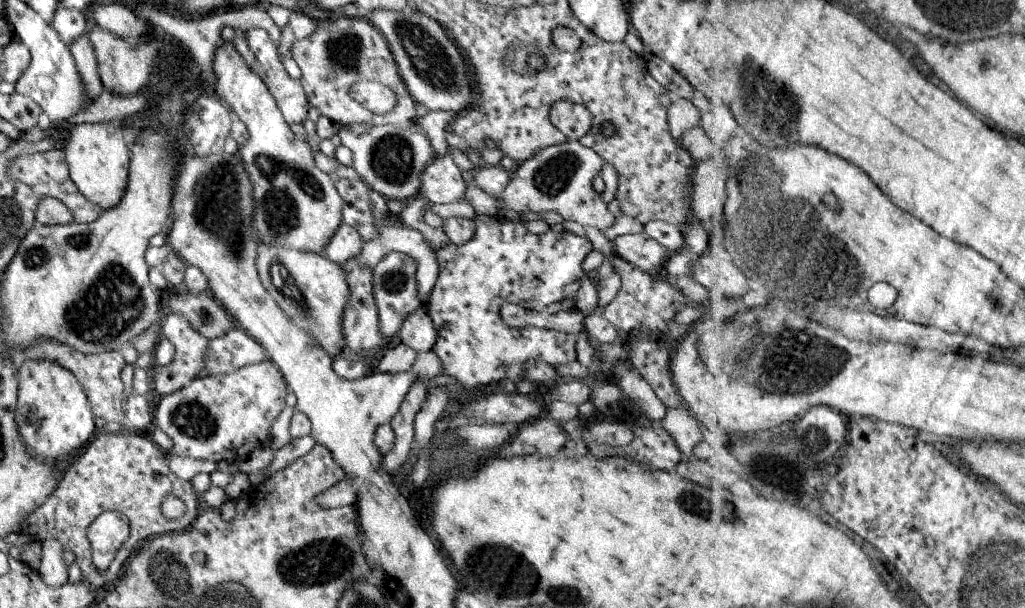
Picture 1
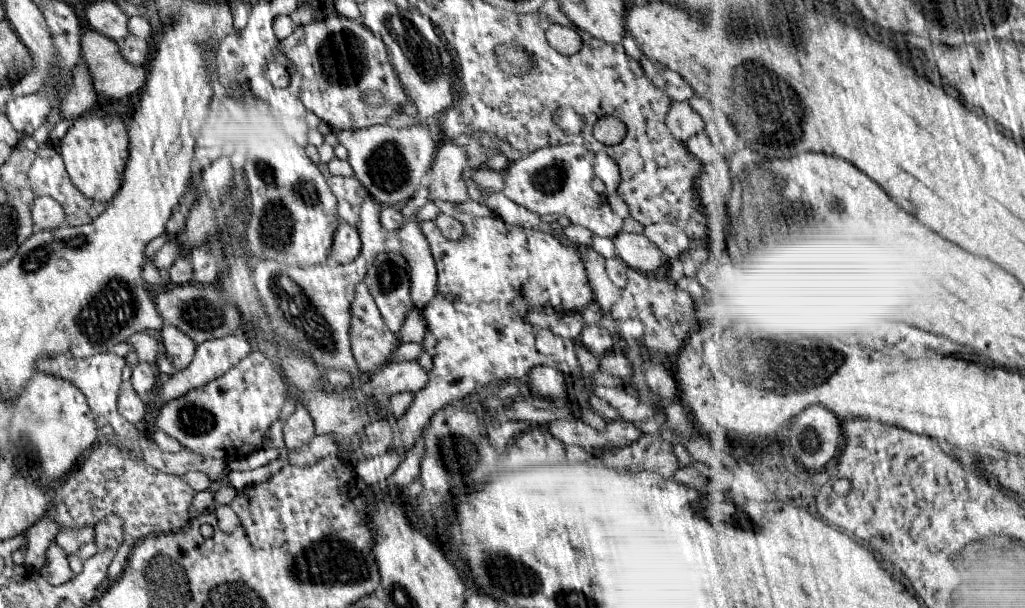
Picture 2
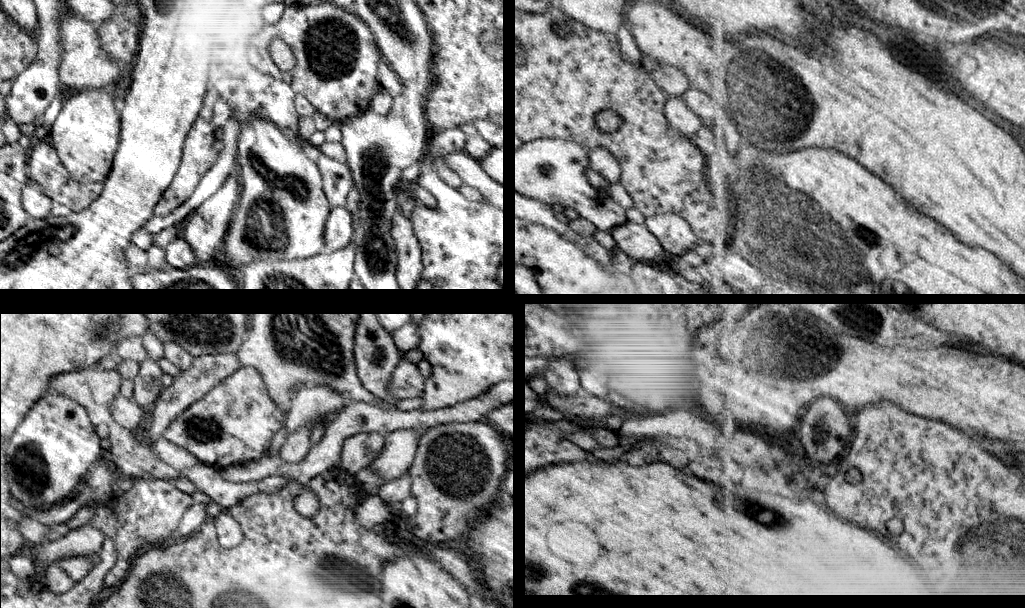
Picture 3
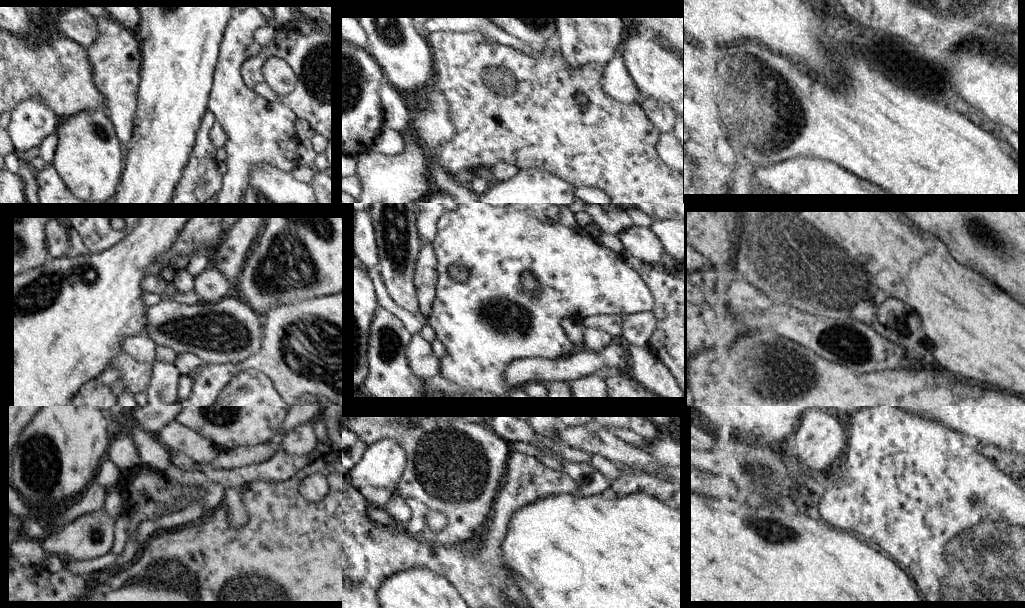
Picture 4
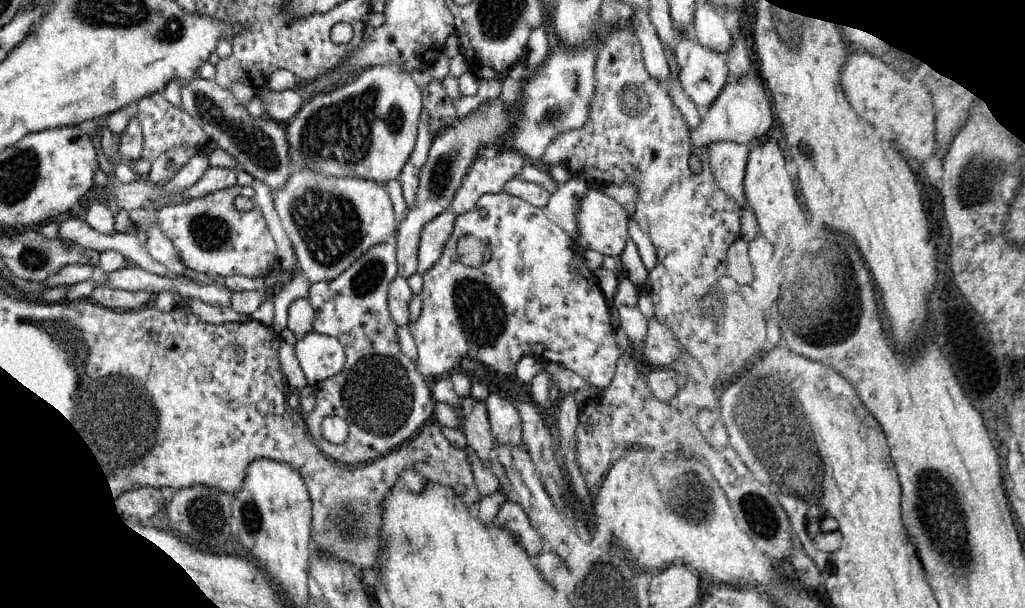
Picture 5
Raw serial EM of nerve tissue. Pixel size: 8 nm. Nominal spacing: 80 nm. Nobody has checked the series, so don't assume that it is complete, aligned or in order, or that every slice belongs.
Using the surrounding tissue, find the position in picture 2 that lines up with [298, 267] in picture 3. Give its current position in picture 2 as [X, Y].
[308, 283]

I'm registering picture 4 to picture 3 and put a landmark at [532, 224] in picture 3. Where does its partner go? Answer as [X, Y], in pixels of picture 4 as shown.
[542, 225]

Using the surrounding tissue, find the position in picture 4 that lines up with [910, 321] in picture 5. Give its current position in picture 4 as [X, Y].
[841, 82]

